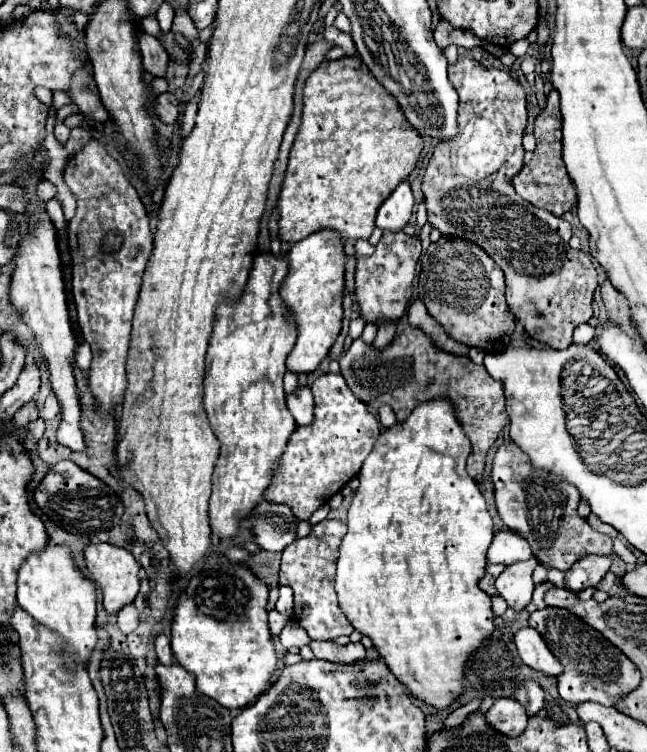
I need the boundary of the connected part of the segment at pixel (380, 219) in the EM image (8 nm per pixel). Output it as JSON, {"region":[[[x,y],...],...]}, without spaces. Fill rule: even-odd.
{"region":[[[403,180],[393,192],[391,196],[379,206],[377,212],[377,226],[383,230],[391,230],[397,232],[401,230],[411,214],[413,214],[413,194],[411,194],[411,186],[409,180]]]}

